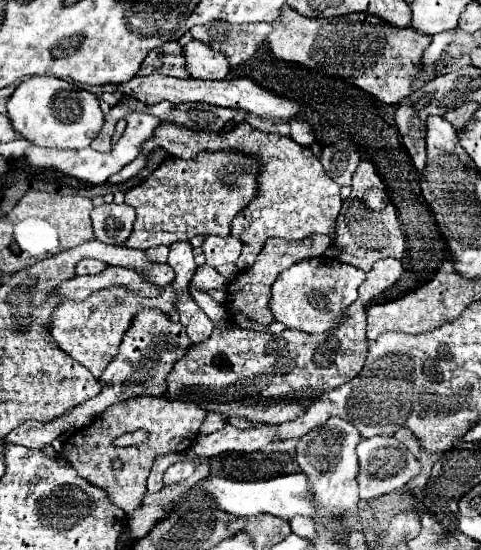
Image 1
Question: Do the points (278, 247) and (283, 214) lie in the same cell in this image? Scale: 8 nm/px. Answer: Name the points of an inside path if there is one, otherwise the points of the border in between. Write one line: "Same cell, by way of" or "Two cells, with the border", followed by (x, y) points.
Two cells, with the border (239, 271), (249, 270), (250, 266), (254, 265), (267, 239), (278, 237), (285, 238), (286, 240), (303, 240), (314, 234), (329, 234), (332, 238)

